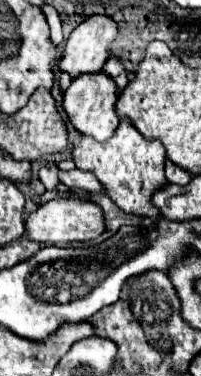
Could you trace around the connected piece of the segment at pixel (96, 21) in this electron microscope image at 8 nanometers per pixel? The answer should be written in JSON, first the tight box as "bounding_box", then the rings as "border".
{"bounding_box":[58,16,118,78],"border":[[[90,16],[80,22],[66,46],[58,68],[72,78],[82,74],[96,74],[108,60],[108,46],[118,34],[118,24],[110,16]]]}

